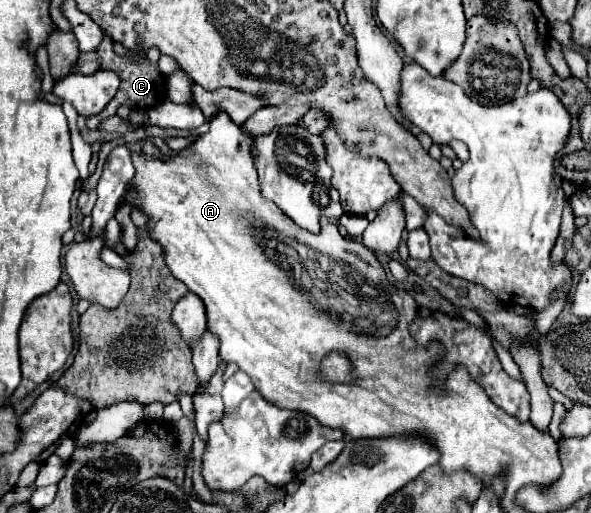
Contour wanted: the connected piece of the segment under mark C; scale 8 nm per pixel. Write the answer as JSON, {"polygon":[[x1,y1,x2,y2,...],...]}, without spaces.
{"polygon":[[103,33,103,41,101,41,101,45,97,47,97,55,99,55,99,59,101,59,101,69,109,69,109,71,115,71,115,73,119,73,119,77,121,77,121,87,119,87,119,95,115,95,111,101,109,101,109,105,101,111,101,115,91,115,91,117,87,117,87,127,89,129,97,129,99,127,99,123,101,123,101,119,105,119,105,117,111,117,111,115,115,115,115,111,121,107,121,105,127,105,127,107,137,107,137,109,153,109,153,107,157,107,157,103,161,103,163,99,165,99,165,75,159,71,159,65,157,63,151,63,147,57,145,59,139,59,139,61,129,61,129,59,123,59,123,57,119,57,117,53,113,53,113,39,107,35,107,33]]}

